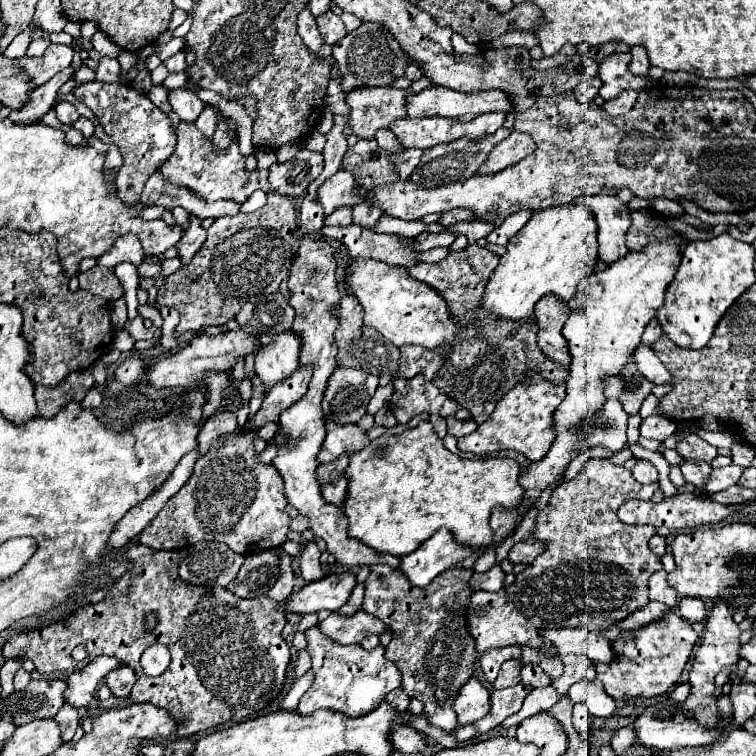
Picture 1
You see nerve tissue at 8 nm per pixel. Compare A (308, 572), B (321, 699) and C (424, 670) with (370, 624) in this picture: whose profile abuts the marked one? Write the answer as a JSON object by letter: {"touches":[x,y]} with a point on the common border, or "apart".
{"A":"apart","B":{"touches":[332,639]},"C":{"touches":[376,617]}}

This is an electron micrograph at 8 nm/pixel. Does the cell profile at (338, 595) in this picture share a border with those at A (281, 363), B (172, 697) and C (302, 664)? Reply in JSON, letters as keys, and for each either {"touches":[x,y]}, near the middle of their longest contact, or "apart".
{"A":"apart","B":{"touches":[285,602]},"C":"apart"}

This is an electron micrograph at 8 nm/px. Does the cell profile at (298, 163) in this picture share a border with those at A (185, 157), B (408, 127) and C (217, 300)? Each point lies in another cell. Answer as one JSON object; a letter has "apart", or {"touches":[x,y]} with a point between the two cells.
{"A":{"touches":[268,179]},"B":"apart","C":{"touches":[282,194]}}

